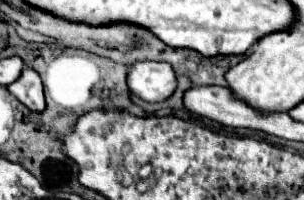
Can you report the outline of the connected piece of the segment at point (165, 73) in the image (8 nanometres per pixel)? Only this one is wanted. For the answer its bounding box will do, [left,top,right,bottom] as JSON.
[127,62,177,102]

